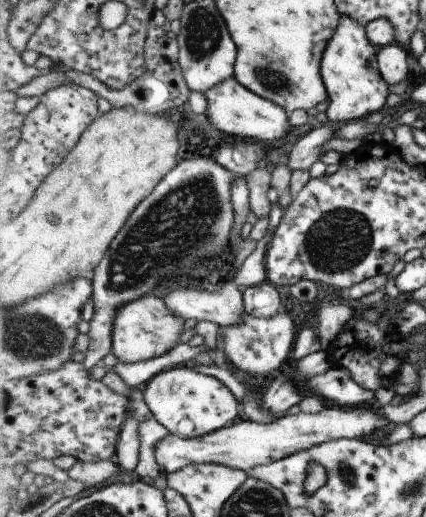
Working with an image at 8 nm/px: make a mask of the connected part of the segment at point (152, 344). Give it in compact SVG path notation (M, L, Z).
M151 293L137 299L135 302L127 303L120 308L120 313L116 316L112 352L121 362L136 363L159 358L164 354L168 354L175 346L184 343L189 336L189 333L184 331L185 320L180 319L168 309L165 298L161 299L161 297L155 297L155 295Z

